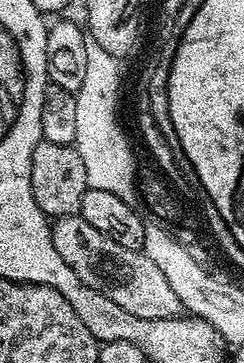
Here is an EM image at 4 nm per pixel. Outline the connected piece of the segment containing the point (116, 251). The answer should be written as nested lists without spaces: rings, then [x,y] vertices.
[[[79,214],[55,219],[51,223],[51,228],[54,248],[61,253],[66,264],[69,264],[70,268],[74,268],[78,280],[90,284],[90,288],[94,288],[94,292],[102,292],[102,296],[106,296],[109,300],[114,300],[114,304],[126,308],[126,312],[130,312],[134,316],[142,316],[142,320],[181,317],[182,307],[178,295],[174,292],[174,288],[170,288],[166,276],[162,276],[158,264],[154,264],[154,260],[150,260],[150,256],[146,256],[143,249],[122,248],[122,244],[114,244],[114,240],[110,240],[110,236],[102,236],[102,232],[98,232],[98,228],[86,224],[86,220]]]

